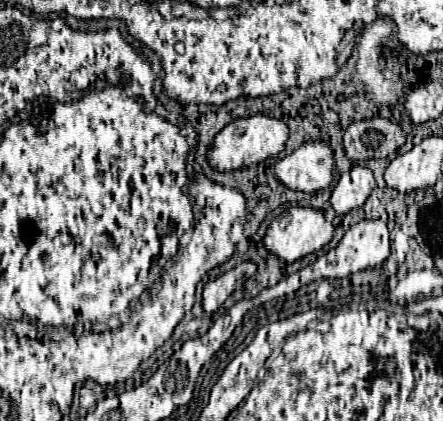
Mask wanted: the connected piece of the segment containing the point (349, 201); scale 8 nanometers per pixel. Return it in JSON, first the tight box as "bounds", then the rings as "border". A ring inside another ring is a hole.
{"bounds":[329,165,375,215],"border":[[[355,165],[349,173],[343,173],[339,177],[339,183],[335,185],[329,201],[337,215],[345,215],[357,207],[363,207],[363,203],[369,199],[373,191],[375,191],[373,171],[369,167]]]}

